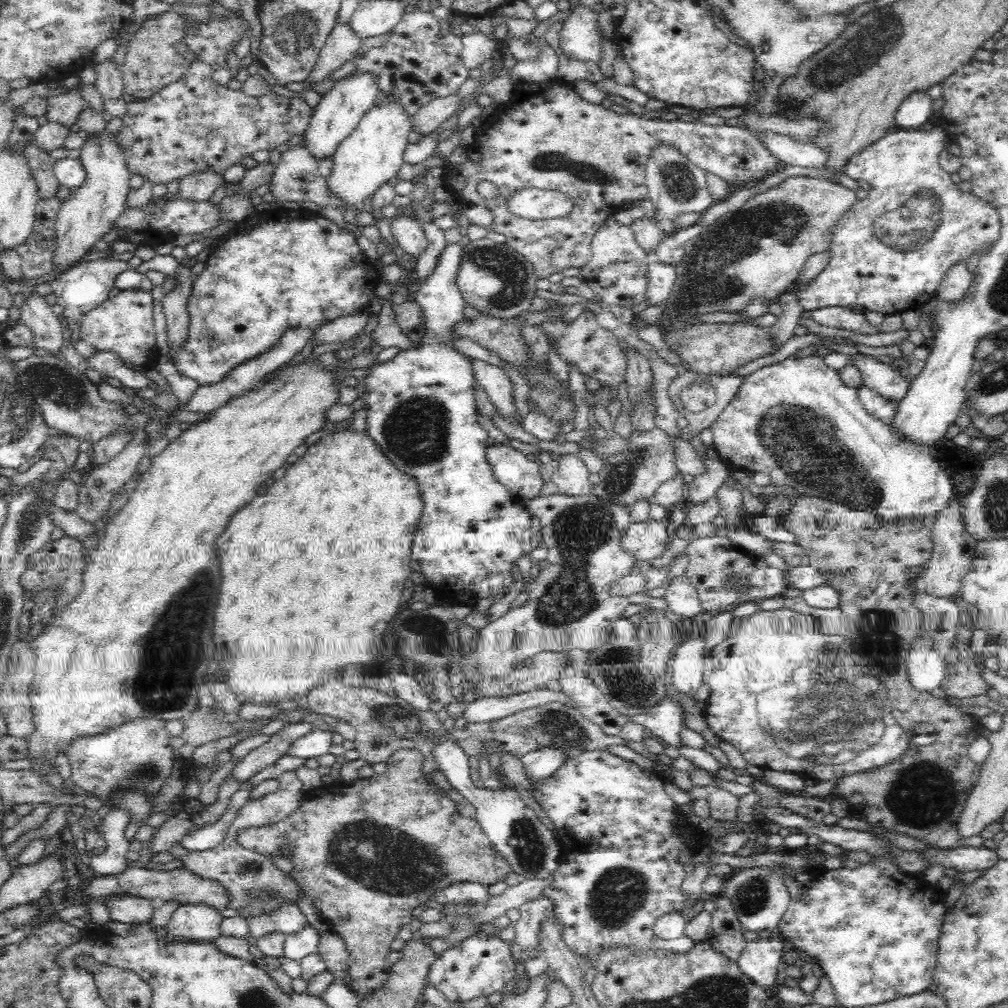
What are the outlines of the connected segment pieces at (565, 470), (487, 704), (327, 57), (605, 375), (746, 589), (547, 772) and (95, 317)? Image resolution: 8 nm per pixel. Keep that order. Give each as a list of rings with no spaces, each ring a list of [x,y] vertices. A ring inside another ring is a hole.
[[[562,455],[555,467],[552,480],[557,492],[568,496],[584,496],[594,487],[588,479],[591,473],[578,455]]]
[[[547,687],[512,696],[492,696],[492,698],[468,698],[467,707],[461,716],[466,723],[490,723],[504,716],[512,716],[534,706],[543,706],[550,702],[560,702],[566,707],[573,703],[562,692],[553,692]]]
[[[349,20],[337,22],[328,35],[328,40],[326,40],[307,81],[320,82],[330,72],[338,70],[342,64],[354,57],[360,48],[360,40],[361,38],[349,27]]]
[[[588,309],[580,312],[580,316],[574,322],[564,323],[564,320],[546,322],[546,330],[556,336],[558,352],[562,360],[574,362],[582,376],[594,376],[601,386],[615,388],[621,382],[625,382],[625,374],[628,364],[624,345],[618,340],[612,331],[602,328],[595,319],[595,314]]]
[[[697,537],[689,543],[685,553],[688,564],[684,574],[696,589],[703,611],[733,610],[750,600],[778,597],[789,587],[784,586],[786,576],[783,571],[770,567],[762,556],[733,546],[724,537]]]
[[[546,746],[526,754],[522,758],[522,763],[529,779],[542,780],[552,776],[567,758],[568,756],[560,747]]]
[[[122,290],[117,296],[108,297],[100,306],[82,315],[77,340],[97,350],[115,351],[130,368],[146,367],[152,350],[156,349],[156,331],[152,319],[153,299],[151,292]]]

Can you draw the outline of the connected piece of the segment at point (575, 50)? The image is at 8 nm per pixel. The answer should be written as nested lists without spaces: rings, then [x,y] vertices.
[[[576,5],[572,8],[558,34],[558,47],[566,59],[600,64],[603,51],[596,17],[590,7]]]

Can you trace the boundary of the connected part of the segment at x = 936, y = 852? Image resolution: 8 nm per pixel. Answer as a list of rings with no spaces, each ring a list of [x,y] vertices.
[[[984,846],[958,847],[955,849],[931,849],[924,852],[931,864],[944,864],[945,868],[956,868],[959,872],[986,870],[997,863],[997,849]]]

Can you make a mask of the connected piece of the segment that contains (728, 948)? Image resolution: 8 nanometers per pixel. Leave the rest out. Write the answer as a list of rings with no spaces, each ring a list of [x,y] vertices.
[[[726,896],[716,897],[718,908],[712,912],[712,923],[708,929],[707,940],[717,950],[727,956],[732,962],[737,962],[746,948],[744,928],[737,917],[734,905]]]

